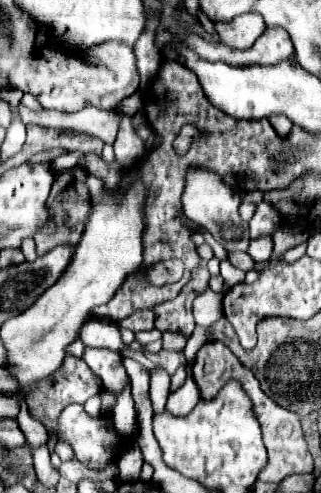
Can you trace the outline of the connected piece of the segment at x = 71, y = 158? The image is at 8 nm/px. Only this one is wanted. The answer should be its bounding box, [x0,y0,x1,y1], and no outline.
[52,151,83,172]

